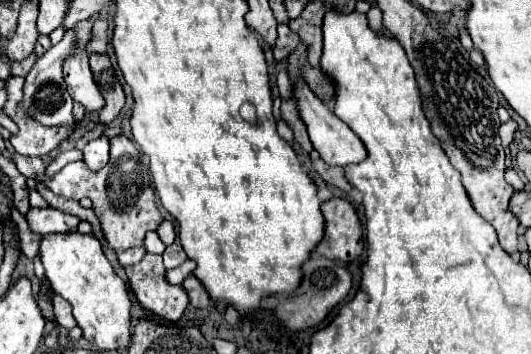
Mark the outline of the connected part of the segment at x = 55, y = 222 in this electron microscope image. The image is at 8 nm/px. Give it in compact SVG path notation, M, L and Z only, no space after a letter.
M31 207L25 217L27 217L27 223L29 223L31 231L41 235L43 233L73 231L79 223L79 219L75 215L69 215L69 213L63 213L63 211L57 211L57 209Z

